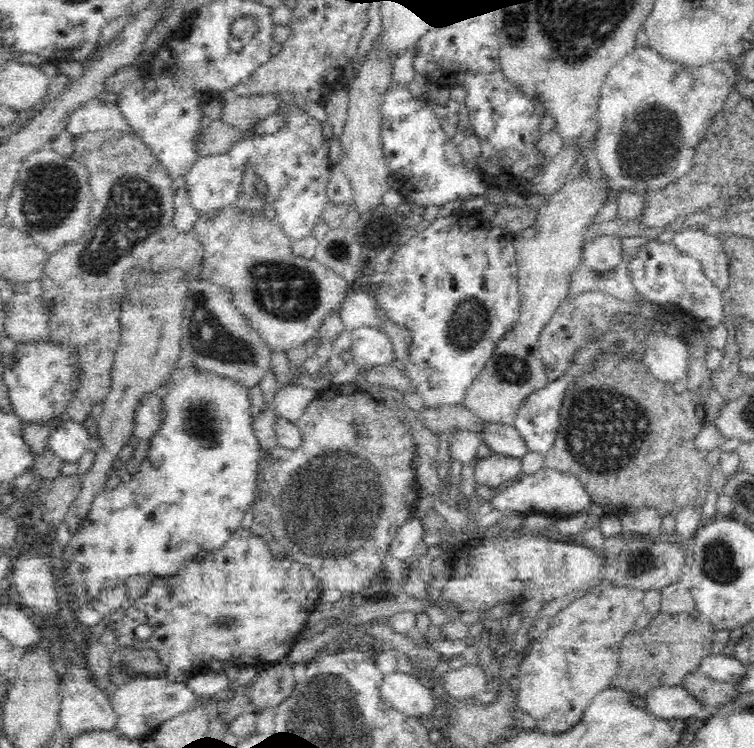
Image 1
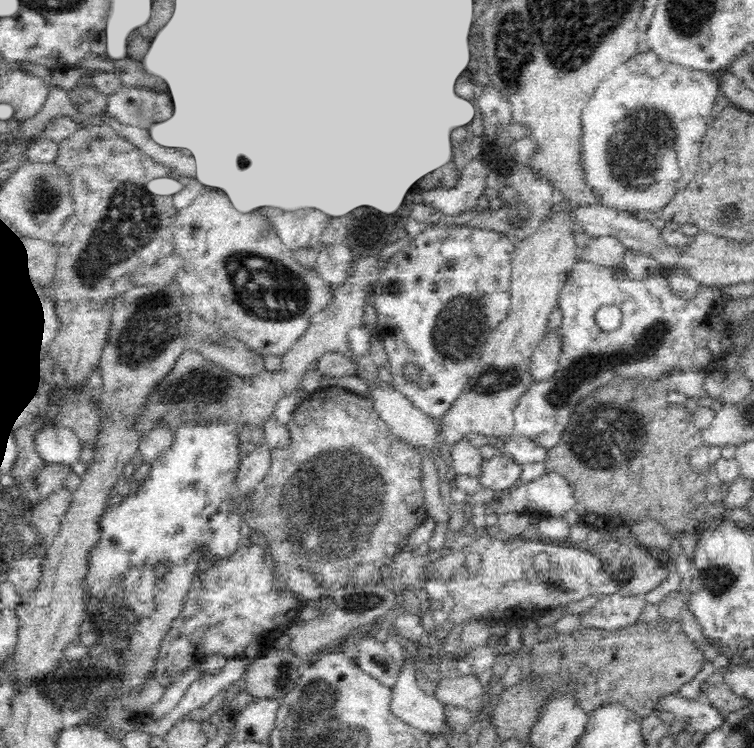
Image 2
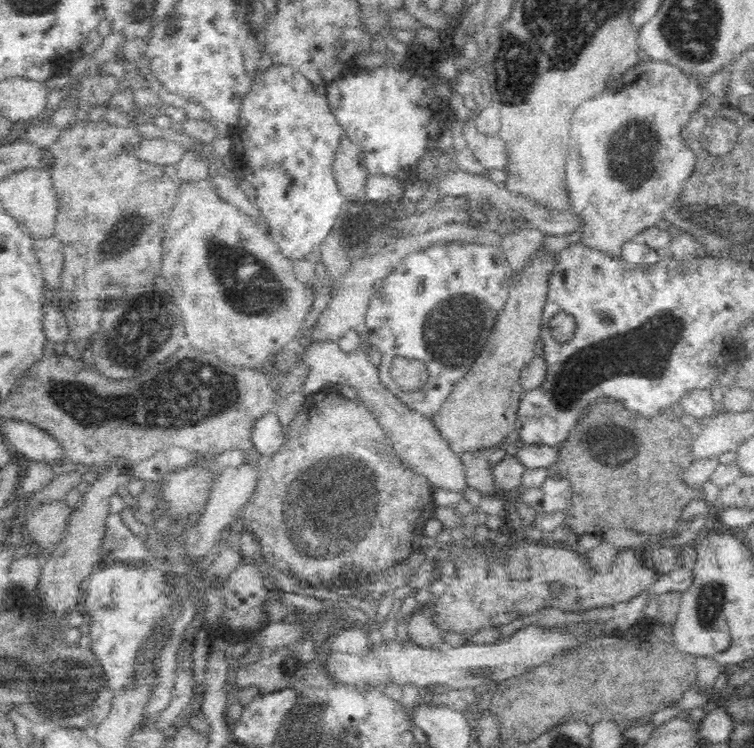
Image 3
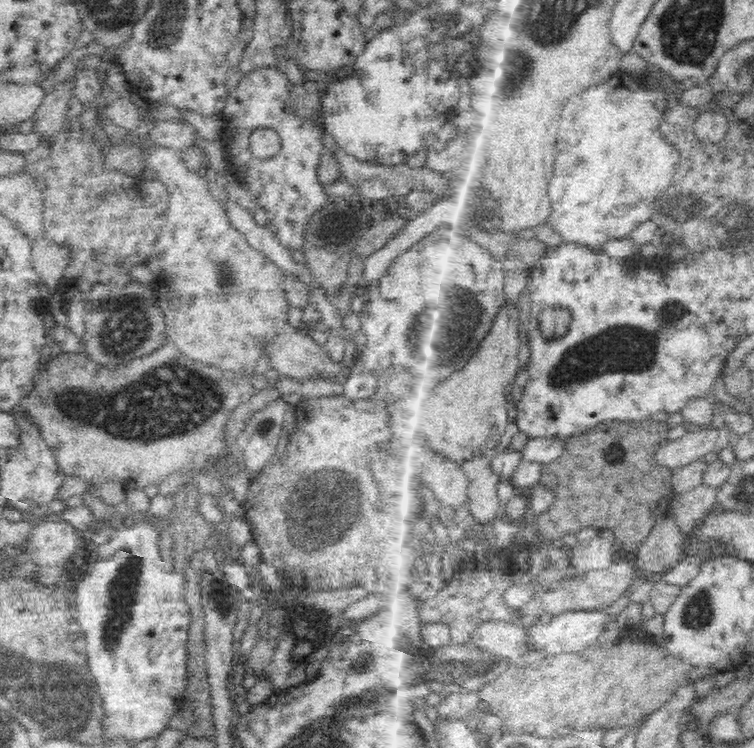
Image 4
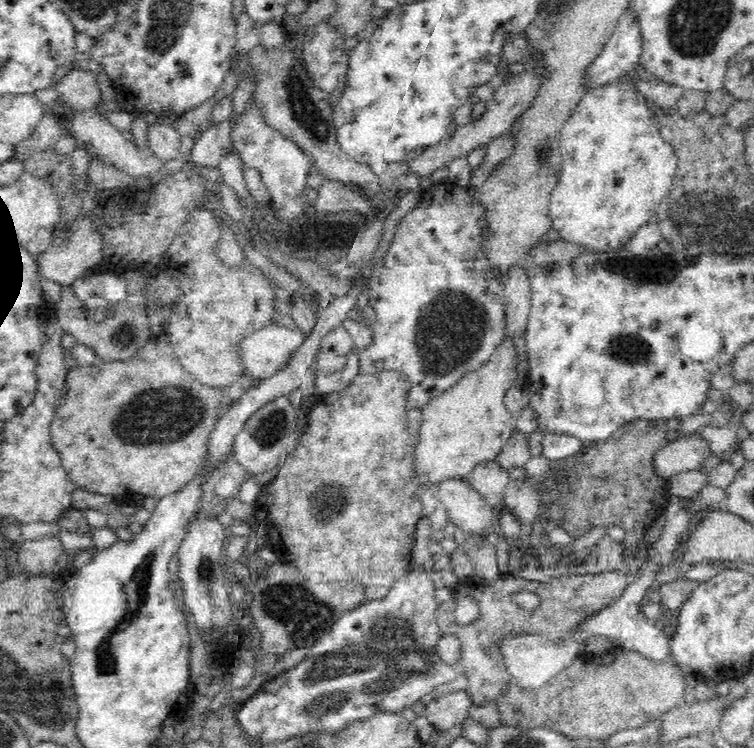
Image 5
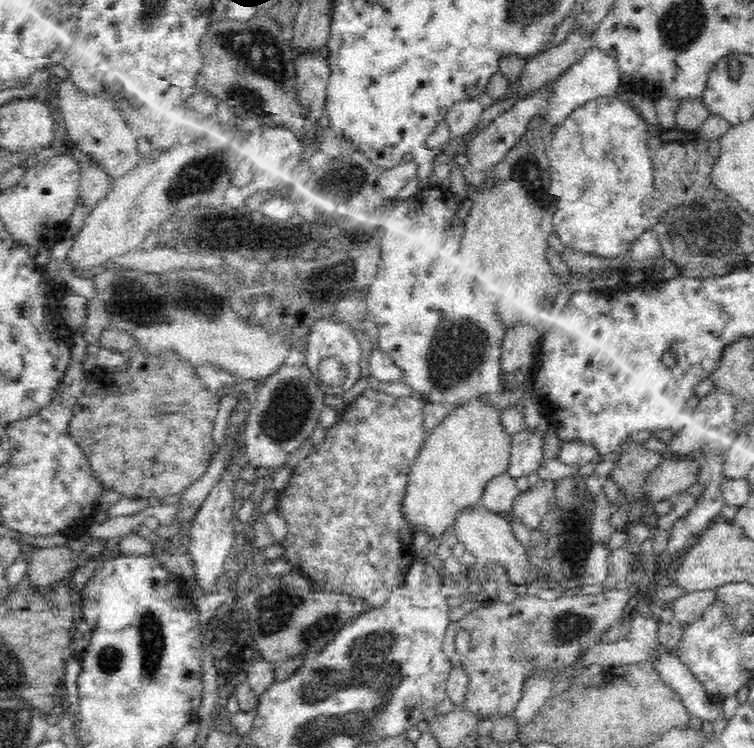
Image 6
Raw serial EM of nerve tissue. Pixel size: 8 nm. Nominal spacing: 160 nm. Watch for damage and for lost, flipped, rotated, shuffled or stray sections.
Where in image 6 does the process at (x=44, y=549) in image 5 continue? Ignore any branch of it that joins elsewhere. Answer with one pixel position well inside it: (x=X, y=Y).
(x=49, y=565)

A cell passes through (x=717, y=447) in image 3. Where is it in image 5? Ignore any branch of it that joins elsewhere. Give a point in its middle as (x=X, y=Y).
(x=685, y=454)

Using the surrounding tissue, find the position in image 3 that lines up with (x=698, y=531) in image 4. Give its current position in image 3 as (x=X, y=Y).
(x=703, y=537)

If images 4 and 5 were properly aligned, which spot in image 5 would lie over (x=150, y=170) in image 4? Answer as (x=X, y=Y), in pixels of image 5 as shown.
(x=154, y=177)

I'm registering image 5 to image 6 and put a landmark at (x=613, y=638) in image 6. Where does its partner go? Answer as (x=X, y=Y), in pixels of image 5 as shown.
(x=604, y=625)

